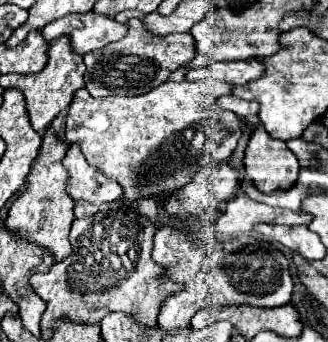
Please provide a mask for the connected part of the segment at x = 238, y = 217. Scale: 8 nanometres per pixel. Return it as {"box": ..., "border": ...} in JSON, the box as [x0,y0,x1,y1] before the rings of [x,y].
{"box":[213,195,311,235],"border":[[[237,195],[235,199],[229,201],[225,213],[221,213],[213,225],[213,231],[219,233],[223,231],[223,235],[235,235],[235,233],[247,233],[253,225],[257,223],[273,223],[273,225],[285,225],[285,227],[295,227],[295,225],[307,225],[311,219],[311,215],[307,213],[299,213],[299,211],[285,211],[285,209],[271,209],[265,207],[263,203],[257,203],[253,199],[249,199],[247,195]]]}

